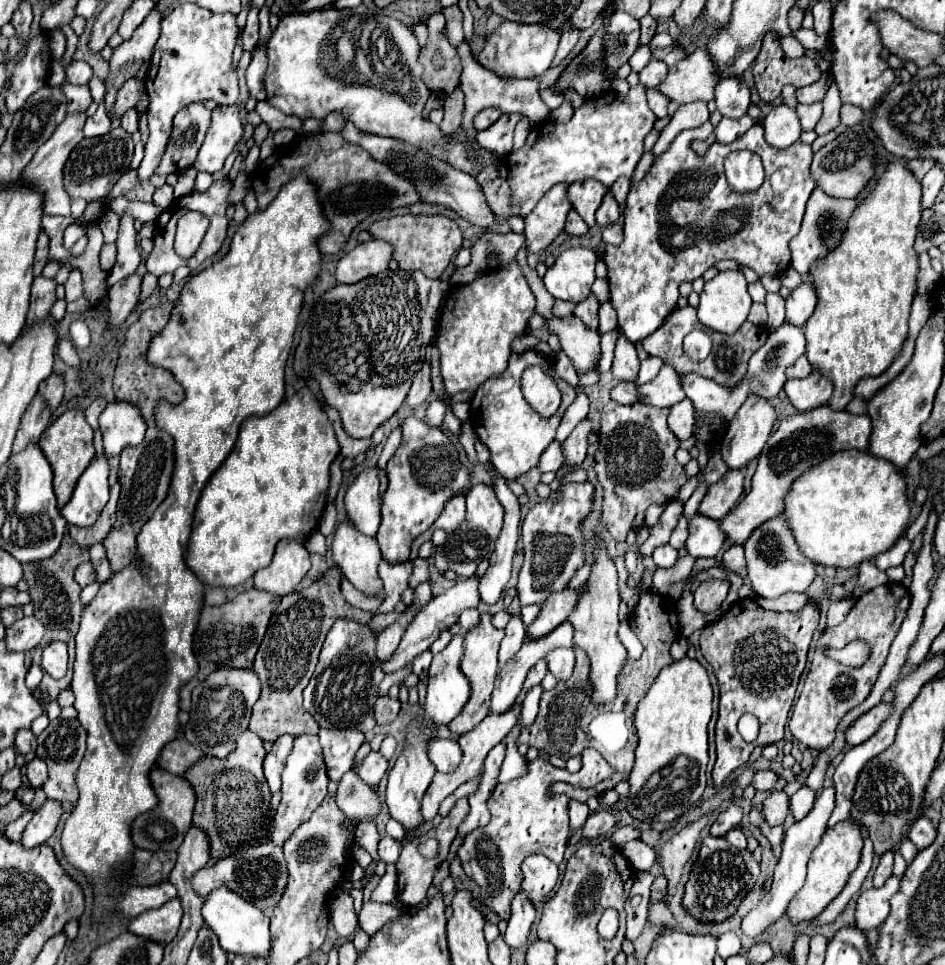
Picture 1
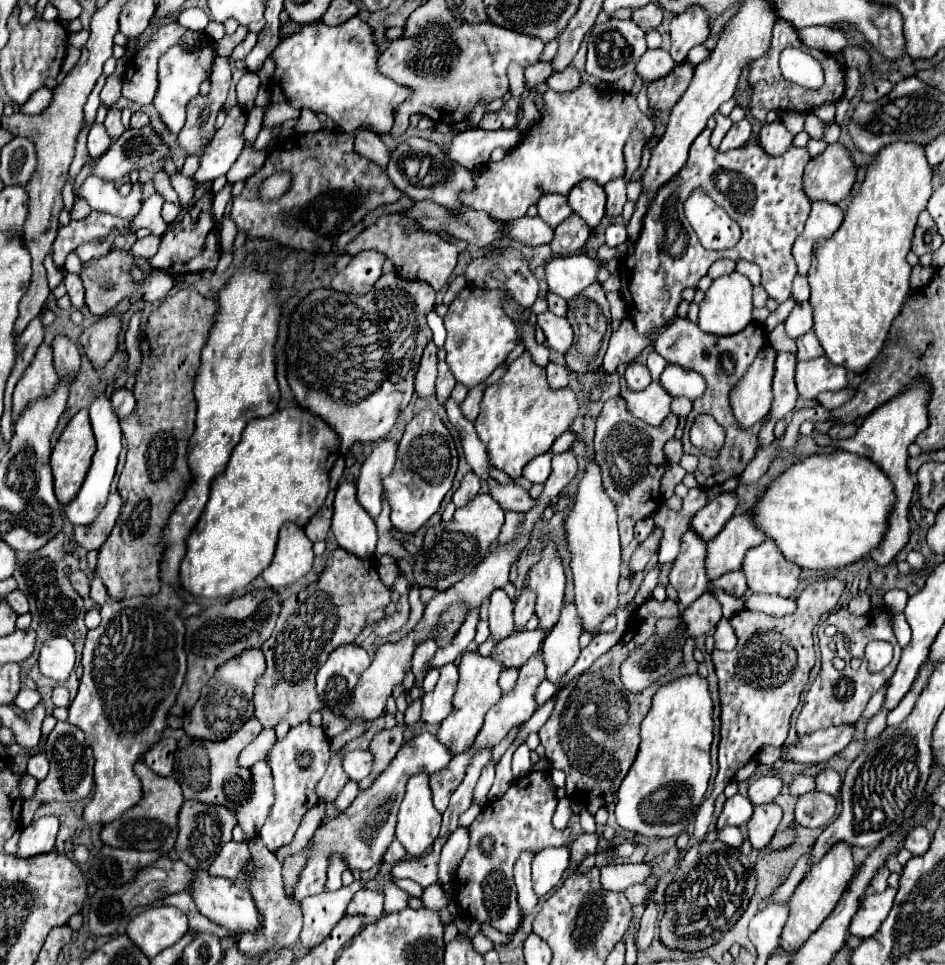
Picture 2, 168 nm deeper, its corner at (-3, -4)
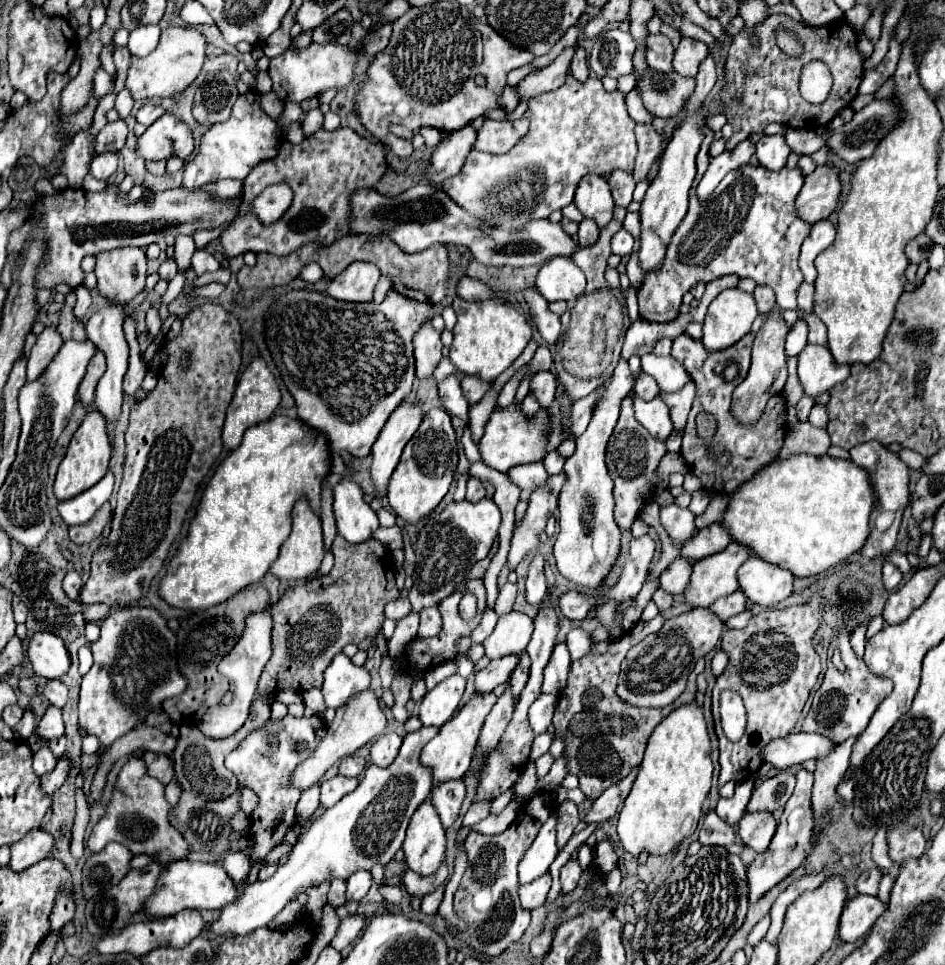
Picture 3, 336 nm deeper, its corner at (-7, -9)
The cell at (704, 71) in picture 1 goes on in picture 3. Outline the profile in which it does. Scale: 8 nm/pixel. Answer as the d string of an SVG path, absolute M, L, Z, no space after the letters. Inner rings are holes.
M648 70L642 78L640 94L646 110L652 116L670 120L684 110L694 88L696 88L694 78L684 78L676 72L662 74L656 70Z

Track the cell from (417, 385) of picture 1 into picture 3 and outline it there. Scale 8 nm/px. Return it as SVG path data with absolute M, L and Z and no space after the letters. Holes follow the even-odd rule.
M426 322L414 336L414 358L418 380L432 378L438 362L442 360L442 342L440 332L436 332L430 322Z

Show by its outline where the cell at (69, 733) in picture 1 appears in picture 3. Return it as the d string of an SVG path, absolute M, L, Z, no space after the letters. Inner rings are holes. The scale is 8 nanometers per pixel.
M64 754L62 758L58 758L58 764L56 764L56 768L50 772L50 774L46 774L46 776L42 776L40 780L42 780L42 790L48 794L48 796L52 796L56 790L60 790L60 786L66 782L66 778L68 778L68 770L72 768L72 760Z

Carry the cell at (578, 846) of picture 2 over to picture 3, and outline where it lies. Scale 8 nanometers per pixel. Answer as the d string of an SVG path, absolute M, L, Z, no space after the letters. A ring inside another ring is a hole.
M576 858L568 860L568 862L562 866L562 870L560 870L560 884L562 884L562 892L564 892L564 894L572 892L572 890L576 888L576 884L578 884L580 876L582 876L582 868L580 868L578 860L576 860Z

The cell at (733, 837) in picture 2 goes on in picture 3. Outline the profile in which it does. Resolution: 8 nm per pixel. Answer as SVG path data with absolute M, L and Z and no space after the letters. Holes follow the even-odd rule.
M708 812L704 818L704 828L700 830L700 838L702 846L722 846L728 848L734 844L736 840L736 830L726 824L724 820L720 820L716 816L716 812Z

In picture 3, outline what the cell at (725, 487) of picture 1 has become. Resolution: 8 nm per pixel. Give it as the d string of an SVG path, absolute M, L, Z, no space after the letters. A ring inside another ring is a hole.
M714 522L710 526L704 526L702 530L698 530L694 534L694 538L690 538L682 546L682 554L686 558L700 560L704 556L722 552L730 542L732 542L732 536L728 534L728 528L724 528L724 524L720 524L720 522Z

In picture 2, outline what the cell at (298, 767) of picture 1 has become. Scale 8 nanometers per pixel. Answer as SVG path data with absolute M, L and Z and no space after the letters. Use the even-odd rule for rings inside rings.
M300 723L288 731L284 739L278 739L272 749L266 753L264 761L272 769L274 777L274 805L266 817L266 823L260 829L262 843L274 853L278 847L288 845L294 839L294 833L308 809L318 803L316 797L316 781L324 775L324 769L330 761L330 739L322 727L314 727L310 723Z

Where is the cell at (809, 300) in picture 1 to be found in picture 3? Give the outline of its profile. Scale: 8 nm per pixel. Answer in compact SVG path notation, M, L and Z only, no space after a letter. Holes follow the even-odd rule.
M798 318L798 322L790 328L786 336L786 356L798 356L806 346L806 336L808 336L808 324L802 318Z

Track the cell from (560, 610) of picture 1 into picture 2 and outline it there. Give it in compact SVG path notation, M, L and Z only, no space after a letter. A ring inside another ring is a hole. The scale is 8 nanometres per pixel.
M540 629L536 631L522 631L522 633L514 633L512 637L500 641L494 651L492 651L492 659L496 659L502 667L506 669L518 669L524 661L528 661L528 657L532 657L534 653L540 651L542 641L544 641L544 633L540 633Z

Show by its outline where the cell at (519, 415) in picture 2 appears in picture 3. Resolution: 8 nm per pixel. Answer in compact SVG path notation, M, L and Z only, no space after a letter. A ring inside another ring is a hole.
M512 402L506 408L496 408L492 412L492 416L484 428L484 436L478 444L484 464L502 474L508 474L508 470L514 466L542 462L542 458L546 456L550 424L552 424L552 418L546 408L540 408L534 416L526 416L524 410L520 408L520 404L516 404L516 402Z

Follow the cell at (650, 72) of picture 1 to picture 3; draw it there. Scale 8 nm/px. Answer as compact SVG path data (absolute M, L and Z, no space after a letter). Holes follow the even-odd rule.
M650 34L646 40L646 60L652 70L672 72L674 46L664 34Z

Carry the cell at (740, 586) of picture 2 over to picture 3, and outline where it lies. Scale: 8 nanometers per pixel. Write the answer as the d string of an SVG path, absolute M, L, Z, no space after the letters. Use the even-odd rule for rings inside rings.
M736 590L736 592L732 592L732 594L724 596L724 598L718 598L718 600L710 606L710 610L712 610L714 614L718 614L724 622L726 622L730 616L742 612L744 608L746 608L746 596L744 596L742 590Z

